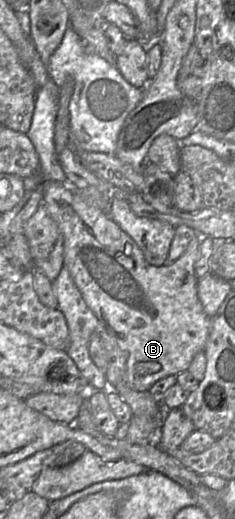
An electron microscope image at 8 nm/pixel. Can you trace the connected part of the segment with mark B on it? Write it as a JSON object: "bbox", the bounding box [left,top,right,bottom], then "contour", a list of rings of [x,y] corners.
{"bbox":[41,182,211,391],"contour":[[[41,182],[43,202],[64,237],[64,261],[87,306],[127,352],[126,383],[136,391],[149,391],[154,383],[188,370],[194,356],[204,350],[211,317],[206,315],[198,296],[195,275],[202,235],[197,234],[183,255],[171,264],[149,264],[132,238],[101,209],[80,198],[62,182]]]}

